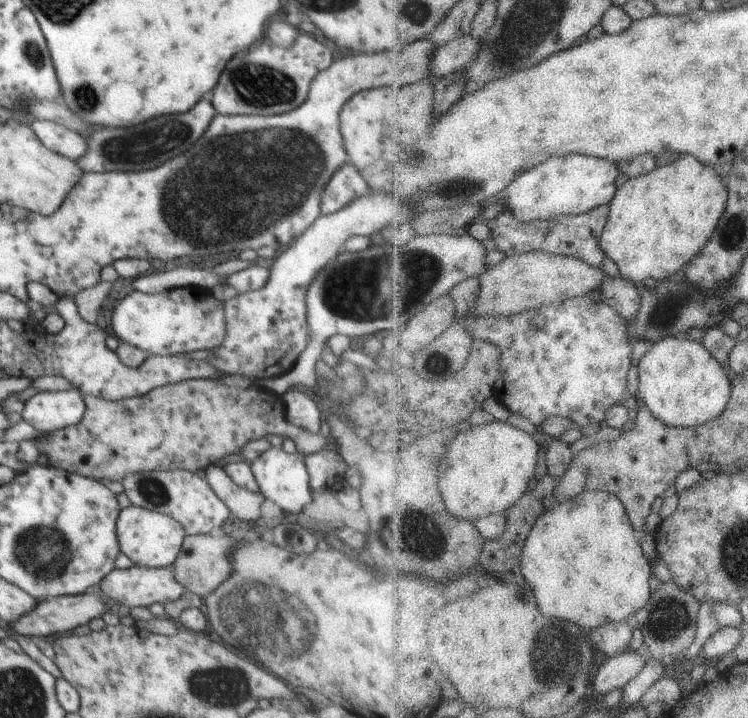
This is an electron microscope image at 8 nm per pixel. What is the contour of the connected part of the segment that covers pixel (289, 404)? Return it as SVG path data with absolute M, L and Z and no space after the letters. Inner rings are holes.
M288 389L283 395L286 418L290 424L306 430L308 434L318 434L322 420L318 406L300 390Z

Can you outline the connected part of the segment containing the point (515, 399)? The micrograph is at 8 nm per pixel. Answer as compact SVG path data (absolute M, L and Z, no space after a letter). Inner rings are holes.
M470 278L454 288L452 295L457 304L456 322L464 324L474 340L491 342L502 350L501 375L496 382L494 397L510 413L522 414L540 428L552 416L570 418L579 429L594 424L605 425L610 409L620 405L624 394L628 395L635 343L628 332L630 322L627 318L599 294L568 299L564 304L552 304L512 316L476 316L472 310L476 308L480 294L481 278Z

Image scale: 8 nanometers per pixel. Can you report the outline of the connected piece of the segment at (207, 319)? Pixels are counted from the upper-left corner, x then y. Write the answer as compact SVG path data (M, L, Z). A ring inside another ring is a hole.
M175 288L158 294L130 291L115 302L111 324L120 342L131 344L148 355L177 356L197 350L214 350L226 336L224 302L214 297L211 289Z

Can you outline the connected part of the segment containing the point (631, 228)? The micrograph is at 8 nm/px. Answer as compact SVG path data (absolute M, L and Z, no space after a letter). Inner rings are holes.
M696 156L632 178L611 202L602 246L618 265L624 280L646 284L649 278L666 280L685 269L710 244L722 217L729 210L731 192L727 179Z

